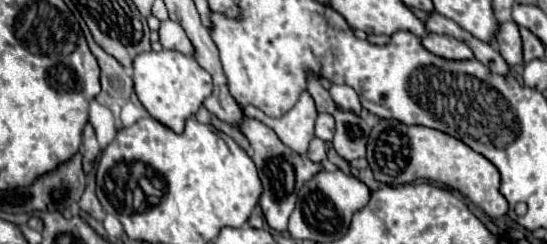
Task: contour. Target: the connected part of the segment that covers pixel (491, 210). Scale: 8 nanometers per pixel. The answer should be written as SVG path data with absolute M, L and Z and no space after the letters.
M379 120L373 126L367 142L367 162L375 180L383 184L399 186L411 184L415 180L433 180L459 190L491 218L501 218L507 214L509 204L499 192L499 170L485 156L439 130L425 126L405 126L395 120Z

